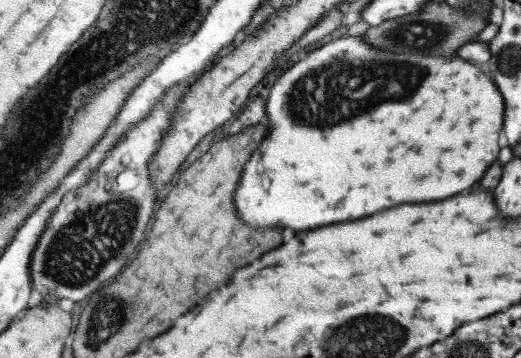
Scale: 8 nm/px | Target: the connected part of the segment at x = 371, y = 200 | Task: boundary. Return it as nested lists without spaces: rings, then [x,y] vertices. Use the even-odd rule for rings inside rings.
[[[360,35],[340,37],[313,51],[307,51],[306,57],[298,60],[274,81],[265,102],[268,118],[266,138],[263,137],[260,145],[250,155],[250,160],[244,164],[234,192],[236,212],[240,214],[244,224],[254,228],[280,226],[290,230],[312,230],[316,226],[326,226],[332,222],[364,218],[398,204],[438,202],[454,196],[466,190],[470,184],[478,182],[484,170],[496,160],[496,140],[502,130],[500,124],[504,118],[502,96],[494,81],[481,71],[479,65],[460,60],[457,56],[434,58],[390,54],[369,46]],[[374,70],[378,82],[376,108],[372,100]]]

